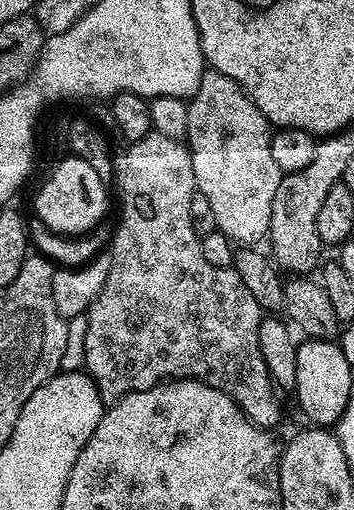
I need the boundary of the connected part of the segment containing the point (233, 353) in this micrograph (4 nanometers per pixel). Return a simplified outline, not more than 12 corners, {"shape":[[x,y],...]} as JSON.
{"shape":[[189,145],[116,162],[122,219],[87,313],[103,403],[171,380],[274,428],[264,311],[204,260]]}

